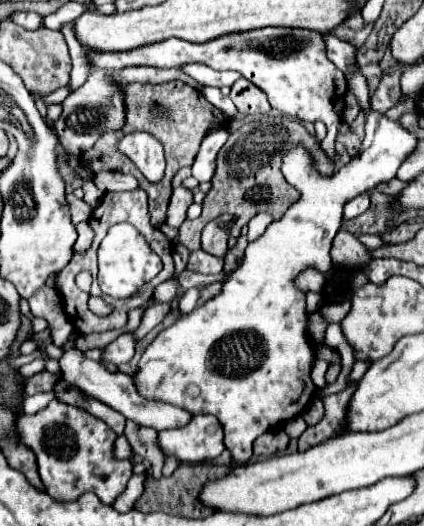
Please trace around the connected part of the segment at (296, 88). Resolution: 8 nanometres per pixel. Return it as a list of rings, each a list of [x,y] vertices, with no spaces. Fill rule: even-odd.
[[[256,28],[254,32],[234,32],[234,36],[222,36],[222,40],[208,40],[208,44],[190,44],[186,40],[170,38],[126,52],[90,52],[88,48],[82,50],[94,68],[104,70],[120,70],[126,66],[182,68],[194,62],[206,64],[214,70],[236,70],[268,94],[272,108],[296,116],[298,120],[324,122],[328,136],[320,142],[320,146],[330,160],[336,160],[334,140],[338,126],[342,124],[348,84],[346,76],[326,58],[326,40],[322,32],[310,32],[306,28]]]

